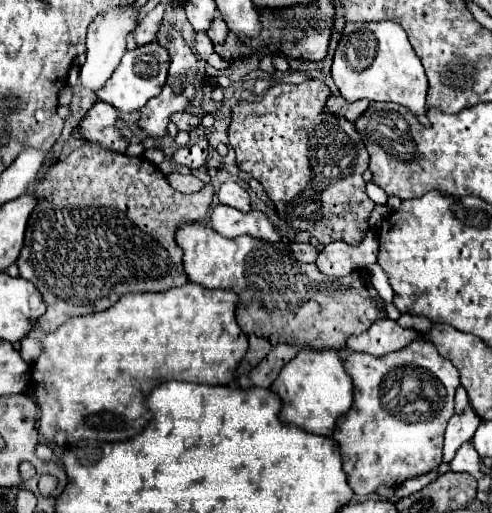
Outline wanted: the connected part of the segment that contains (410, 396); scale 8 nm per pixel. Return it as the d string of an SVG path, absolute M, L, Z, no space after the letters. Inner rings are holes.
M424 337L382 357L348 353L344 367L354 383L354 405L338 419L334 441L342 449L352 491L370 495L380 485L398 487L406 479L438 467L442 463L444 429L454 415L454 391L460 385L456 367L440 357ZM420 395L422 407L412 407Z

